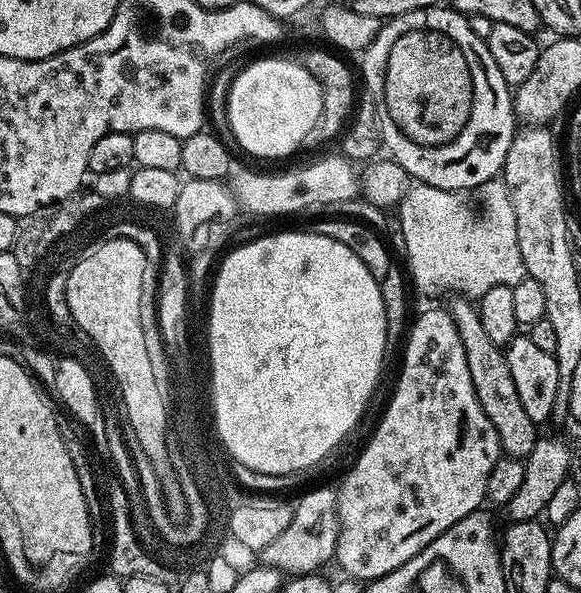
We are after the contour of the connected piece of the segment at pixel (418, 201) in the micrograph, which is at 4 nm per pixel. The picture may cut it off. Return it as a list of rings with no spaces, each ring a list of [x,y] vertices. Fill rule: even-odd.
[[[494,179],[485,181],[472,190],[471,195],[465,191],[440,189],[439,187],[417,183],[410,188],[409,194],[401,201],[399,212],[401,212],[401,241],[405,244],[405,261],[409,264],[407,273],[411,278],[412,288],[414,285],[423,296],[441,297],[444,293],[457,293],[453,295],[461,299],[479,299],[483,295],[487,295],[487,291],[491,291],[491,287],[503,287],[504,285],[511,287],[526,277],[523,255],[519,251],[519,239],[515,231],[515,211],[511,207],[511,199],[509,198],[509,192],[507,191],[504,180]]]

